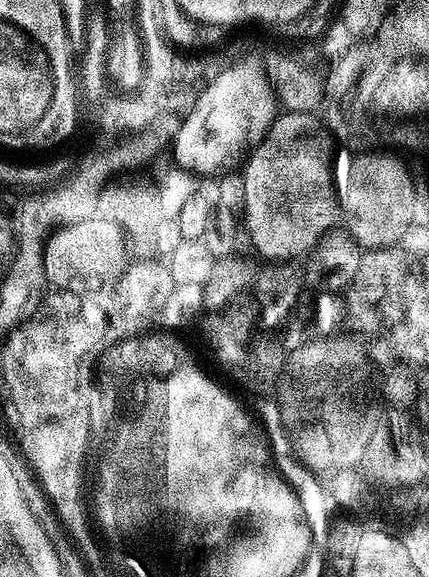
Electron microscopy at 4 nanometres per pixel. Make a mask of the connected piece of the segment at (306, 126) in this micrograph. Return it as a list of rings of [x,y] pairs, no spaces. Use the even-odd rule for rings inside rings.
[[[308,112],[277,113],[276,117],[272,120],[272,126],[265,131],[263,138],[251,147],[250,153],[247,155],[247,158],[249,157],[248,163],[245,164],[244,170],[242,169],[242,197],[244,199],[242,226],[246,231],[246,238],[248,234],[249,240],[252,241],[253,248],[256,249],[262,257],[268,258],[264,260],[271,260],[273,263],[303,259],[305,255],[316,247],[320,237],[322,237],[327,230],[333,229],[338,222],[338,190],[335,185],[332,187],[332,142],[328,139],[330,134],[326,129],[325,123],[321,121],[319,117],[316,117],[317,119],[312,117],[316,116]]]

